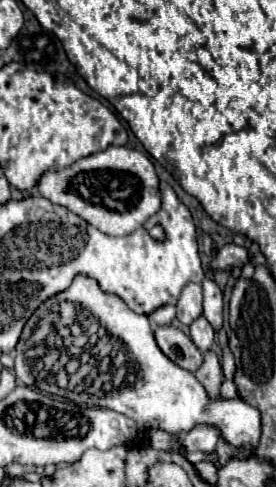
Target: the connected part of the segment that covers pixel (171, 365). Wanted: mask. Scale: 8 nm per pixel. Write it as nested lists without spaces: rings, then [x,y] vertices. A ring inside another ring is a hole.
[[[76,275],[72,285],[50,297],[48,301],[44,301],[36,311],[34,317],[30,317],[22,329],[20,341],[16,345],[16,377],[34,389],[46,391],[50,395],[58,395],[58,397],[68,397],[70,401],[78,403],[78,405],[88,405],[88,407],[104,407],[104,409],[114,409],[130,419],[134,419],[140,427],[144,425],[146,429],[164,429],[166,433],[176,433],[182,435],[188,429],[200,425],[200,423],[212,423],[218,425],[222,431],[222,437],[232,443],[234,447],[246,449],[246,451],[254,451],[258,441],[260,441],[260,413],[258,409],[254,409],[252,405],[248,405],[242,399],[228,399],[224,401],[222,397],[218,399],[210,399],[204,391],[204,387],[200,385],[200,381],[196,381],[194,373],[178,367],[174,361],[170,361],[160,347],[156,345],[154,339],[154,331],[150,327],[150,321],[146,315],[138,315],[134,313],[118,295],[110,295],[104,293],[98,283],[88,277],[88,275]],[[70,301],[74,305],[80,305],[80,309],[76,309],[76,317],[44,317],[44,313],[48,313],[48,309],[58,309],[58,303]],[[80,361],[92,361],[90,373],[92,375],[86,383],[84,377],[84,367]],[[102,363],[108,365],[108,371],[102,371]]]

